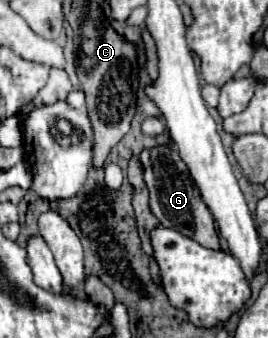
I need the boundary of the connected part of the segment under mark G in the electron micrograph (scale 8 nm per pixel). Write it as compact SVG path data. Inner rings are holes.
M166 144L162 146L154 146L150 150L150 160L152 160L152 170L156 180L146 180L146 186L150 190L150 208L152 214L164 224L164 226L172 226L178 228L182 234L190 236L192 240L200 242L206 248L220 248L218 244L218 232L214 228L214 218L208 210L208 206L204 204L200 190L196 188L188 166L184 164L182 156L178 154L176 148L170 148Z

